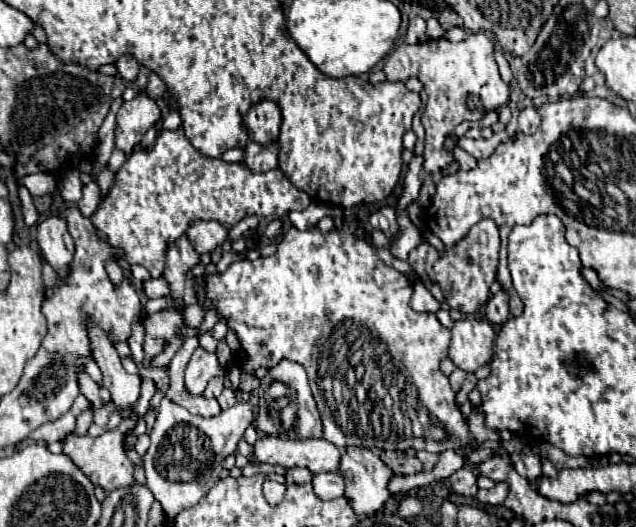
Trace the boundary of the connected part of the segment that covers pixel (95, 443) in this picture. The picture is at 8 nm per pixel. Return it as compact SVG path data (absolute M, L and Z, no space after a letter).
M135 416L125 418L125 420L121 420L117 430L105 432L99 438L91 438L89 434L79 436L75 432L69 432L61 442L63 452L89 476L89 480L95 486L101 486L105 492L113 492L117 488L127 488L129 484L135 482L135 478L133 478L133 464L129 462L125 448L123 448L123 438L125 438L125 432L133 428L133 424L135 424Z

